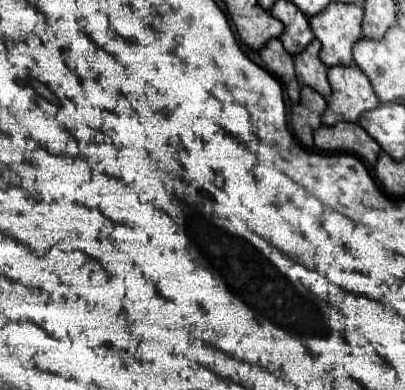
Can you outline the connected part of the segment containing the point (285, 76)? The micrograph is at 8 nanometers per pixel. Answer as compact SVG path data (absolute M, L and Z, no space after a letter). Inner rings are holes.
M278 38L268 40L262 48L260 48L260 58L266 64L268 72L274 74L286 88L290 100L296 104L300 102L300 84L296 82L294 76L294 60L292 56L284 50L282 42Z

